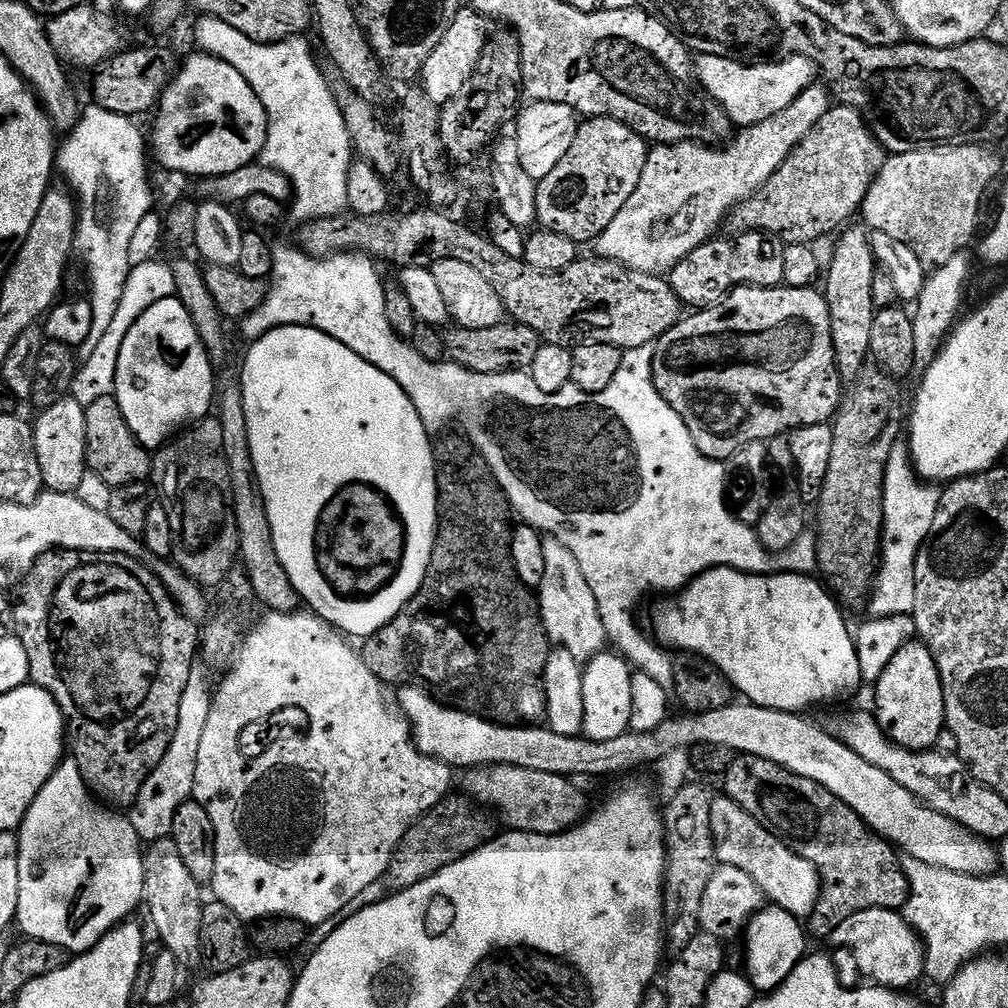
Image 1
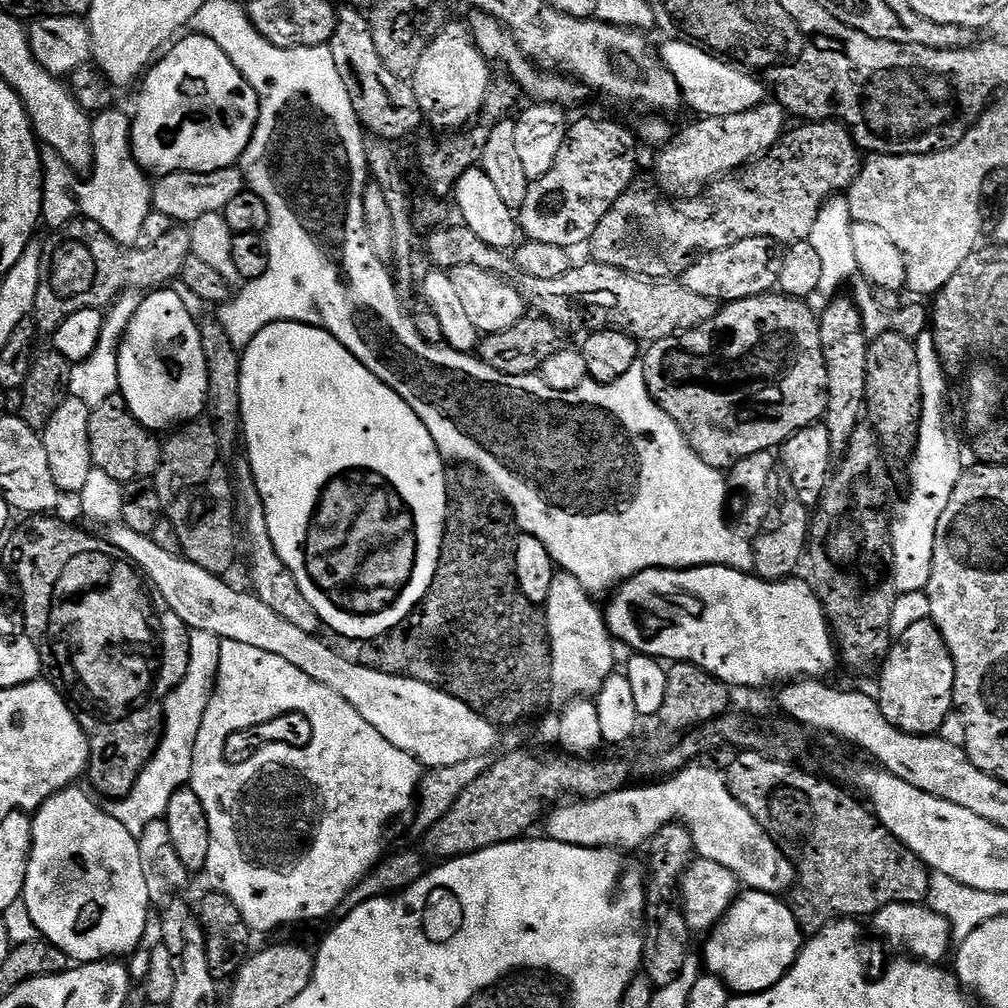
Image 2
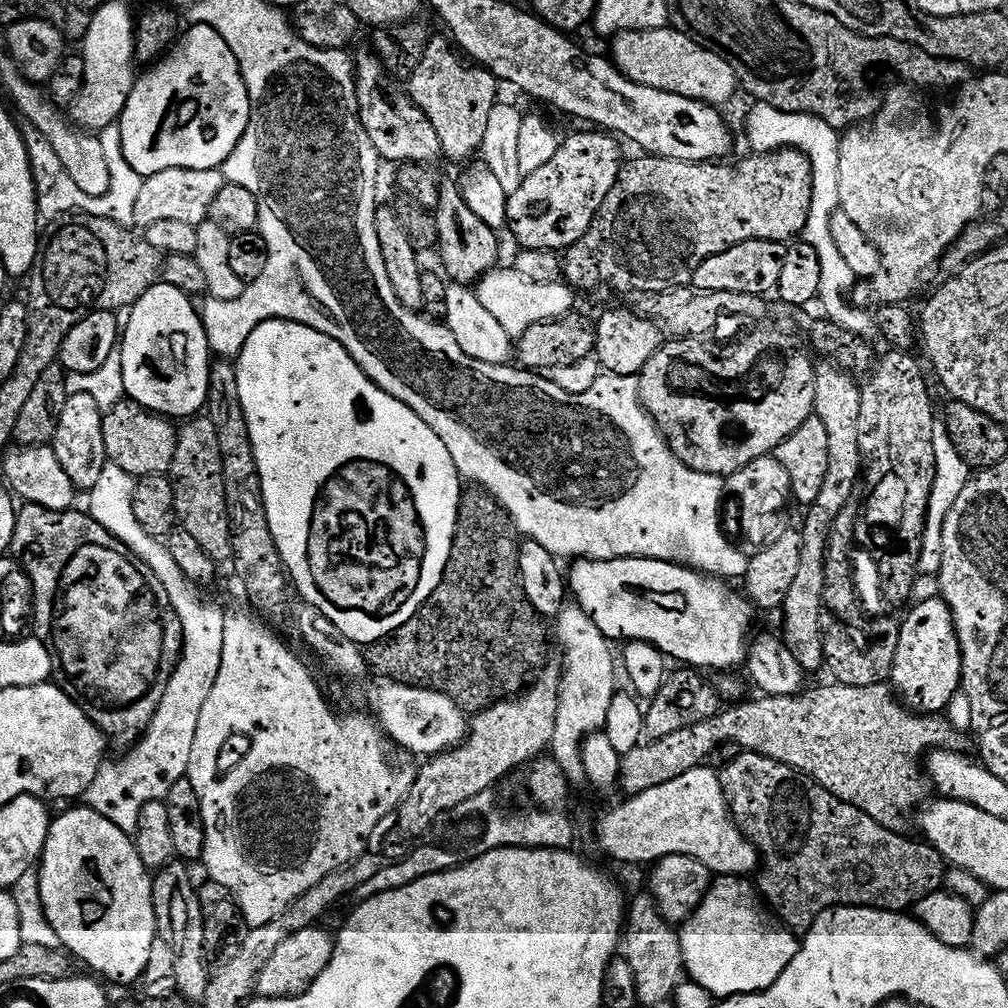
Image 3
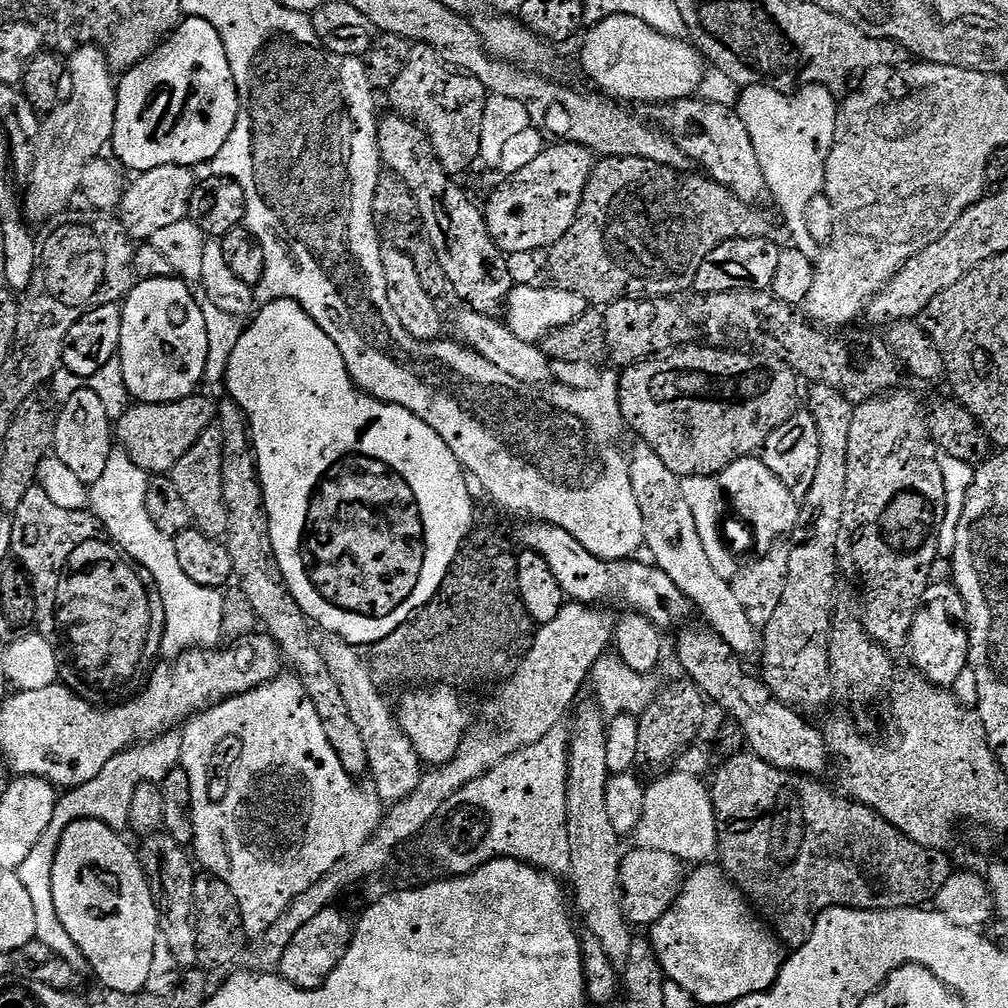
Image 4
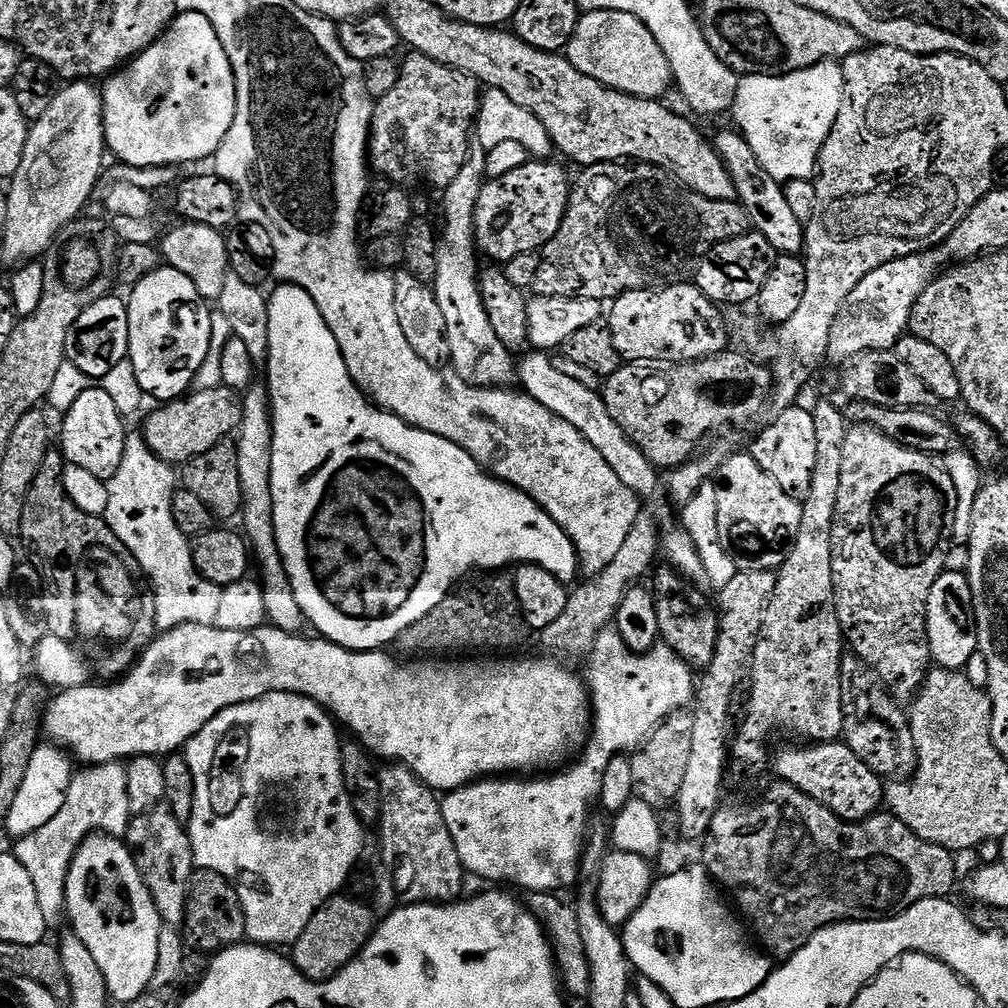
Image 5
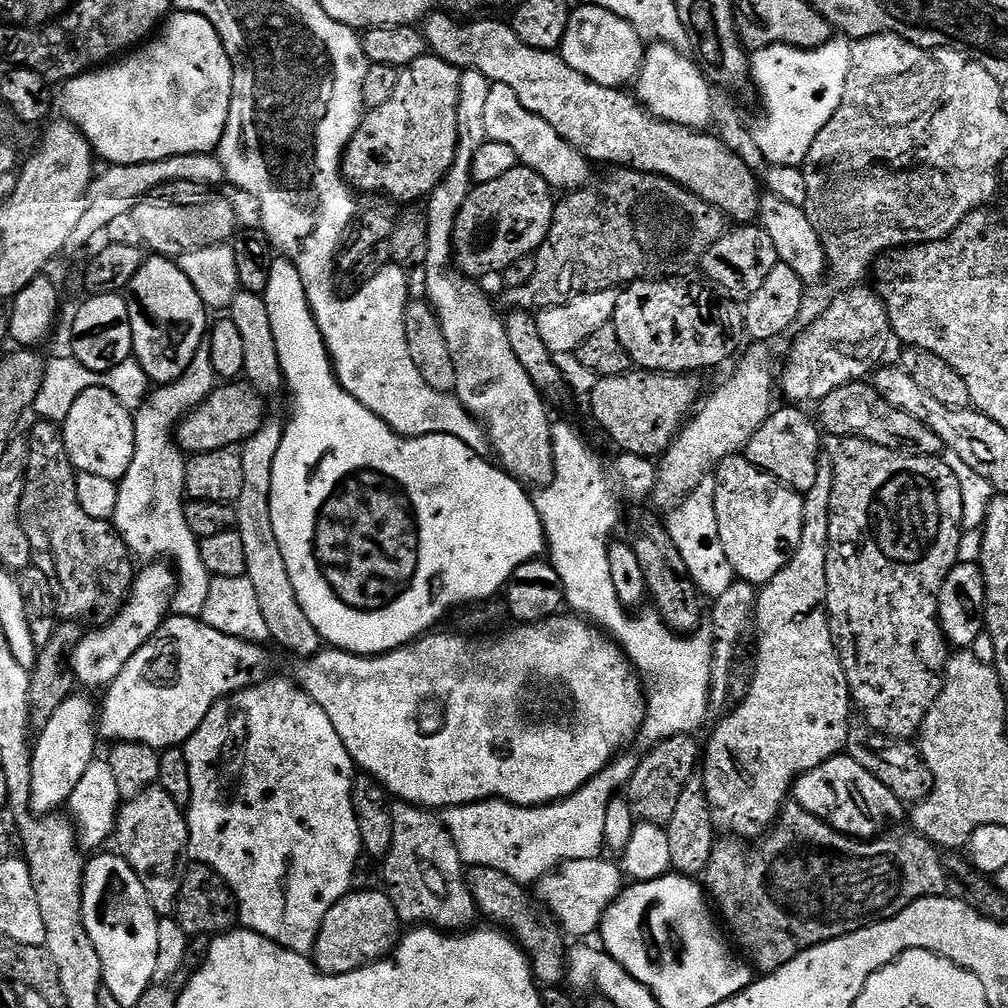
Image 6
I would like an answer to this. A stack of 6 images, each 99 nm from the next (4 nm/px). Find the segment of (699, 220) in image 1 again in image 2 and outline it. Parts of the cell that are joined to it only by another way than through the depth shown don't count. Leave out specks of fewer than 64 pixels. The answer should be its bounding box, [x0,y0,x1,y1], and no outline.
[656,102,786,198]

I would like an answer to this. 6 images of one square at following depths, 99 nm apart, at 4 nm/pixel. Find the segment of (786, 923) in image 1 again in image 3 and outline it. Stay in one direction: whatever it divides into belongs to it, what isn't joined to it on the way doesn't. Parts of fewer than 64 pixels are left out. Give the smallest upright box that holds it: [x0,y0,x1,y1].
[679,876,800,998]

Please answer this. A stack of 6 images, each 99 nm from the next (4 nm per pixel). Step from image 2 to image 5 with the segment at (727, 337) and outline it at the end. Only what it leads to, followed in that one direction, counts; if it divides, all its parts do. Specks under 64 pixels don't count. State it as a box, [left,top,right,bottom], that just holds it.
[602,350,774,470]

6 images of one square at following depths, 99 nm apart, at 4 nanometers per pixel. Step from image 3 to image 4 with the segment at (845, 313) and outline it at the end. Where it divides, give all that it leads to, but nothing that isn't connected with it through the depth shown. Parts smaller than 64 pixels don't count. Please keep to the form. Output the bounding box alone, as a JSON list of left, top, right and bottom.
[699,70,838,261]

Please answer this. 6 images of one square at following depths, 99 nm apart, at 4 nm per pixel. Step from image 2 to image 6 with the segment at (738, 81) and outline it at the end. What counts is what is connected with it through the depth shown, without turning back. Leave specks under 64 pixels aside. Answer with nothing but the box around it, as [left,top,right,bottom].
[558,2,645,89]

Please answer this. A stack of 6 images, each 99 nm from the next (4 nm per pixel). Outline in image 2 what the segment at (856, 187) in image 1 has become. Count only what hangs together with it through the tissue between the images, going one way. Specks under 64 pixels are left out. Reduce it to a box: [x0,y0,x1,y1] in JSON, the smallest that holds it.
[590,120,862,278]

